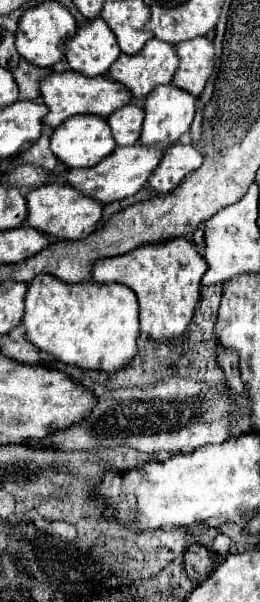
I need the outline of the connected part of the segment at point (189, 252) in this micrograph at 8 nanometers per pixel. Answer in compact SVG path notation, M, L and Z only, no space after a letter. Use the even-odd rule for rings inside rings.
M174 237L166 245L142 245L134 253L124 253L122 257L106 257L106 261L94 261L92 279L94 281L120 281L134 289L140 303L140 331L154 339L176 337L188 327L196 303L200 299L200 279L208 265L202 255L198 255L196 245L188 239Z

